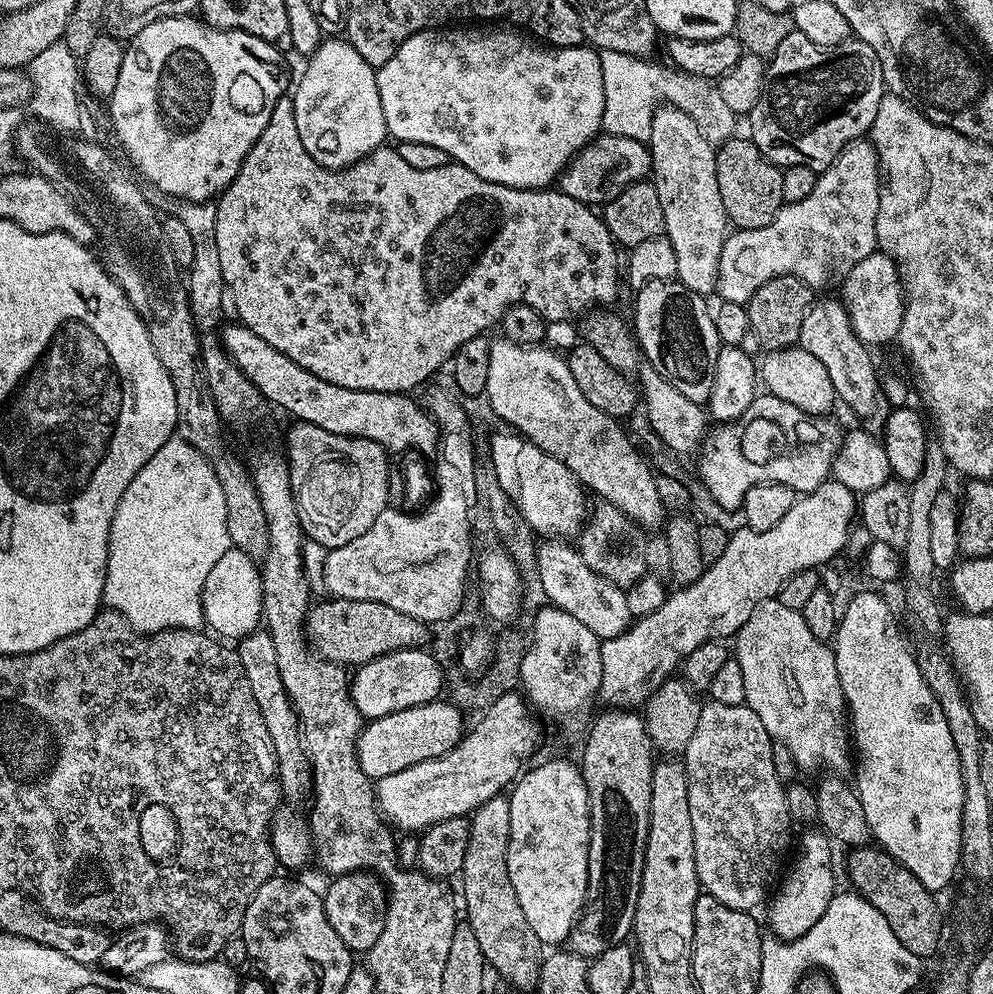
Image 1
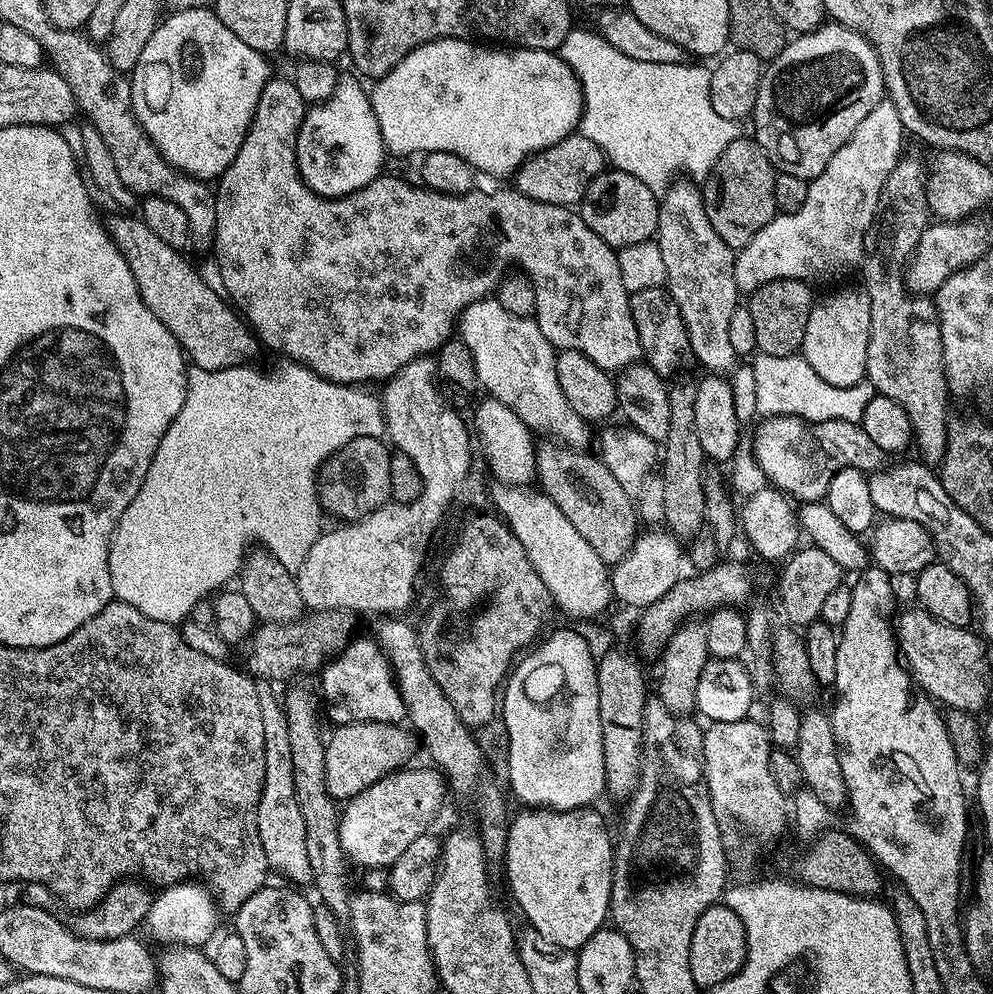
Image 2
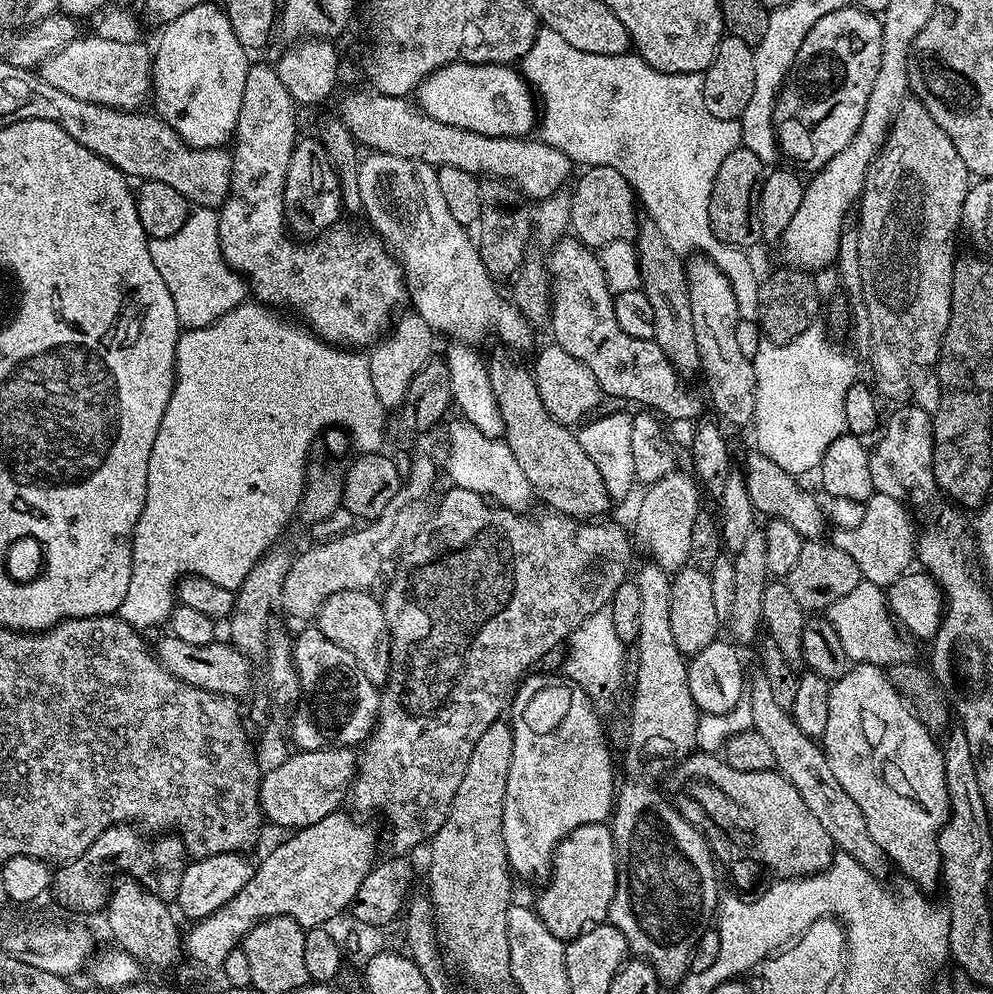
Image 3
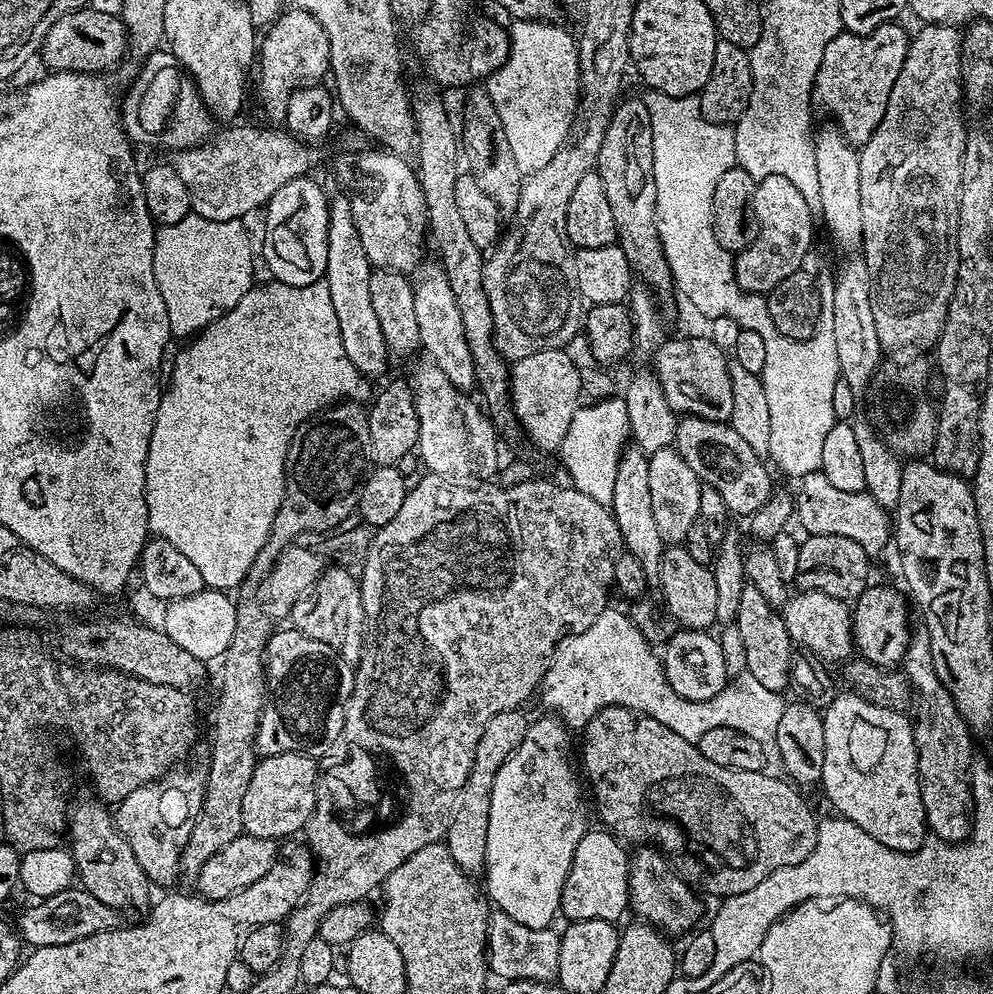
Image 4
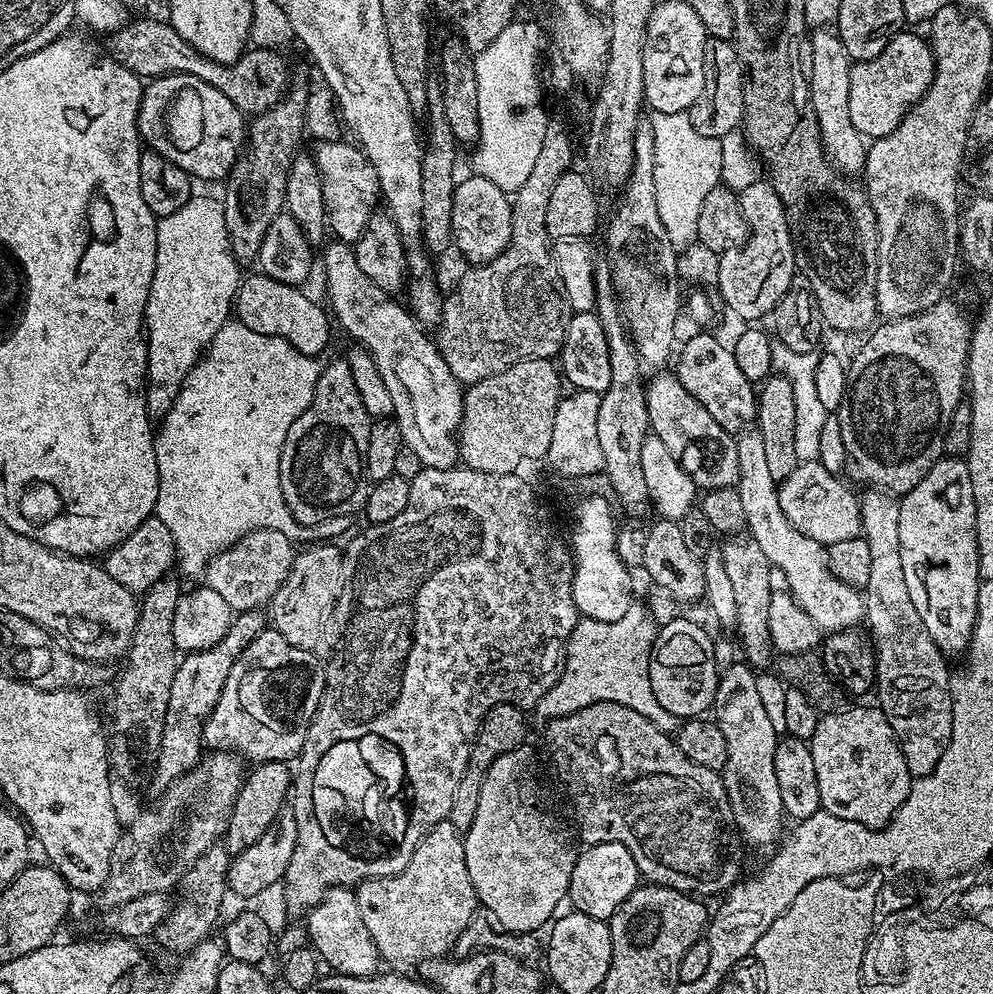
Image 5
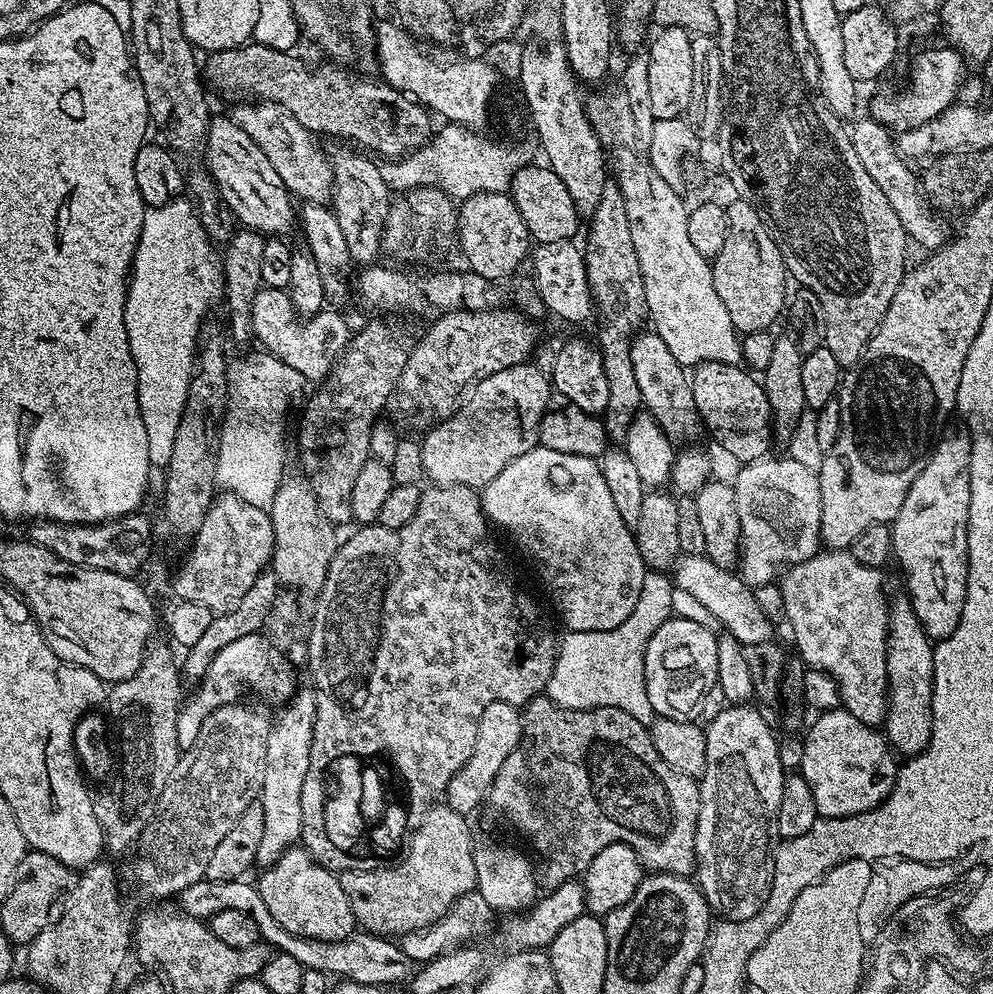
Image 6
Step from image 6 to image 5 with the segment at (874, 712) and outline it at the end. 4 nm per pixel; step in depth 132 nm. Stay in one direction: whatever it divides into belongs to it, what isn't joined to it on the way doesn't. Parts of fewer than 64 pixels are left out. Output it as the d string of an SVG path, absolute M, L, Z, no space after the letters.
M745 430L739 433L736 441L738 448L738 474L740 480L735 487L740 491L742 510L746 510L746 532L758 546L762 546L762 554L772 563L773 568L778 568L786 574L788 591L810 614L810 618L821 633L831 634L852 630L856 624L865 619L866 600L857 589L840 581L831 572L828 565L828 554L825 545L814 542L814 538L806 538L782 514L778 482L770 478L768 459L766 458L764 443L759 431Z

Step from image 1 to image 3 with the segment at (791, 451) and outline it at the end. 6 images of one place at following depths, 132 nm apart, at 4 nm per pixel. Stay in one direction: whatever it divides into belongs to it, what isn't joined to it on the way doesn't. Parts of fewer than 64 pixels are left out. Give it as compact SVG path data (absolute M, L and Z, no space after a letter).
M904 402L892 412L884 437L869 451L870 478L875 491L890 494L890 498L901 502L907 496L916 500L928 500L937 491L934 478L934 438L932 437L932 412L919 408L913 402Z

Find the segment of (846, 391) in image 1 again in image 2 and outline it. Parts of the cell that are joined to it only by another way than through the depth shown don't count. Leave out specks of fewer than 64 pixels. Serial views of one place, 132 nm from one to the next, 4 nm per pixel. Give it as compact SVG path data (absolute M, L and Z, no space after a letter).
M856 284L842 288L826 295L822 300L817 299L812 306L809 321L806 322L805 337L801 353L803 358L812 366L818 376L836 387L854 387L867 377L866 358L869 352L870 336L870 298L869 292L863 285Z

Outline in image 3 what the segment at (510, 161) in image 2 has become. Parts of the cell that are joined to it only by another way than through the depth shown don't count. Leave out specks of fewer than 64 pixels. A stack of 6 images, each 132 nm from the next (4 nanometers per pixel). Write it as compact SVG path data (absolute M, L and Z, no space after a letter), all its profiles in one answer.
M461 60L429 74L414 93L421 112L438 122L487 136L527 137L538 124L538 100L515 67L506 64L467 64Z

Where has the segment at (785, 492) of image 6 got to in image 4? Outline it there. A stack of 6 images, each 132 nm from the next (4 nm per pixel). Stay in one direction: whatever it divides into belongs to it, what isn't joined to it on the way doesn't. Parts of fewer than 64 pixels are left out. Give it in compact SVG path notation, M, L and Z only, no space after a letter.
M822 471L799 477L798 484L800 493L797 491L794 496L794 516L797 521L800 519L805 533L852 538L871 558L876 558L887 544L889 547L890 537L894 532L889 509L882 507L868 491L837 490L836 487L830 486L830 482L826 482L826 474Z

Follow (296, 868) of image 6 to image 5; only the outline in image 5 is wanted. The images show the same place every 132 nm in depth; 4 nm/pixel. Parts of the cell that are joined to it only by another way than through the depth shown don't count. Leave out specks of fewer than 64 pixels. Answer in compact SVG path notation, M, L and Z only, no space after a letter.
M351 887L329 888L318 907L313 908L306 917L308 939L317 957L330 962L333 973L341 976L370 976L381 967L382 961L378 946L374 946L374 938L370 938L370 930L366 930L366 922L362 922L362 913L358 911L358 898Z

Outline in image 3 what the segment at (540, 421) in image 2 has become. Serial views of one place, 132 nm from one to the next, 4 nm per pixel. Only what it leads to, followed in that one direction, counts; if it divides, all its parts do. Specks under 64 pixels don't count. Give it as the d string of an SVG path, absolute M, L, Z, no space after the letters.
M372 152L360 160L358 190L363 215L368 215L372 223L371 231L388 245L404 269L411 307L432 329L473 346L491 332L509 350L531 346L533 325L511 299L500 297L497 281L482 262L477 241L471 240L469 229L450 215L432 165Z

